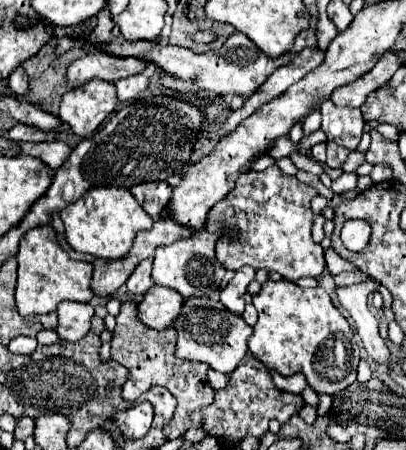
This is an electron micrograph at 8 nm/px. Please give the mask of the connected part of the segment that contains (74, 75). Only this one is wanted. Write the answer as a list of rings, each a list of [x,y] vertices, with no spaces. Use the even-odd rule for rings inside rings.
[[[91,52],[81,60],[75,60],[67,68],[67,82],[71,86],[83,86],[93,78],[101,78],[105,82],[117,82],[121,78],[129,78],[133,74],[141,74],[147,62],[141,58],[119,58],[105,52]]]

